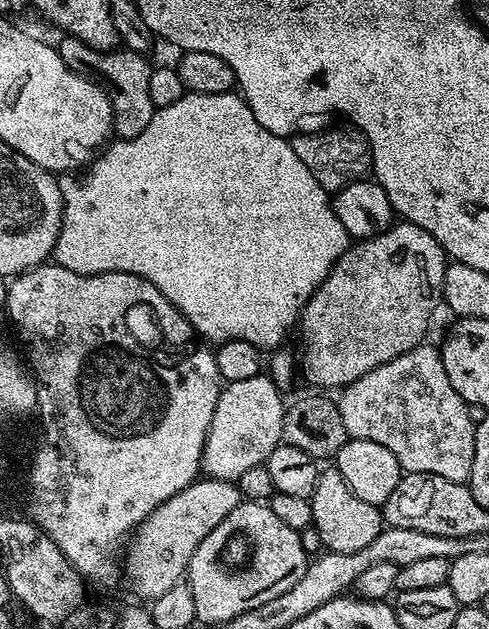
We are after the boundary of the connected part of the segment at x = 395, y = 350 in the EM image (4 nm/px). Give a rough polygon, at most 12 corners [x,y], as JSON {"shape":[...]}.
{"shape":[[397,221],[349,245],[298,319],[309,387],[427,339],[448,255]]}

